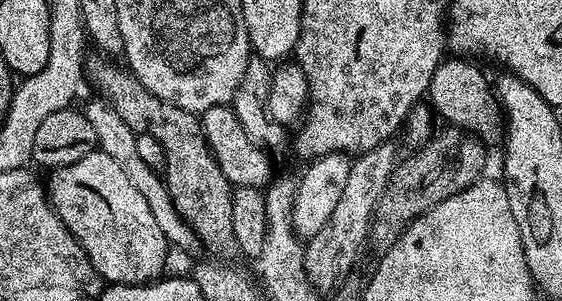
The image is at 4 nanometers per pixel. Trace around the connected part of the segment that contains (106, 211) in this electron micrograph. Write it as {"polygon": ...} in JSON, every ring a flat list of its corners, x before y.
{"polygon":[[99,150,87,154,87,158,79,158,79,162,71,162,67,166,56,169,47,180,49,203,71,235,83,246,87,258,102,278,109,284,147,284,162,275,165,259,171,253,171,245,165,239,163,230,155,222,150,207,147,206,143,194,135,190,131,178,119,167,119,162,111,158,111,154,103,154]]}

